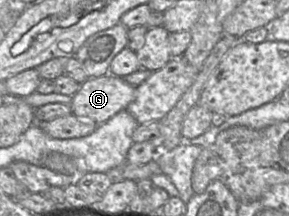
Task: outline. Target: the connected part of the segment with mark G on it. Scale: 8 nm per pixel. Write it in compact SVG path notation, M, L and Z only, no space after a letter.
M107 73L87 78L72 96L71 114L102 124L117 112L125 110L134 94L135 87L122 77Z

